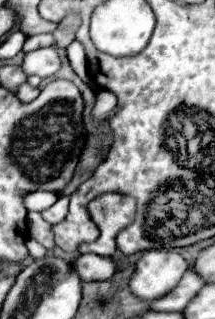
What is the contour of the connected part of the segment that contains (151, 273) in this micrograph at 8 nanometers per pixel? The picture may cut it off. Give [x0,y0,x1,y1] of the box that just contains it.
[131,248,191,300]

